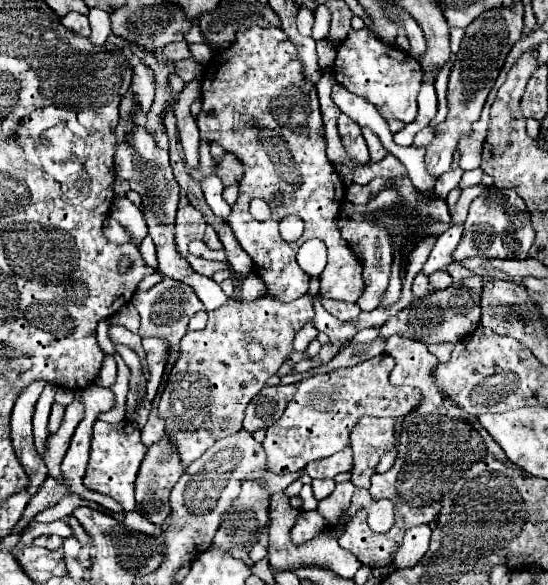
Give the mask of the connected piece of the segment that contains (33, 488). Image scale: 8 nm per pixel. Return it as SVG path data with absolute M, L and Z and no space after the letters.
M17 452L27 476L29 476L29 486L27 492L35 494L39 490L39 486L43 484L45 478L45 470L43 470L43 460L37 452Z

